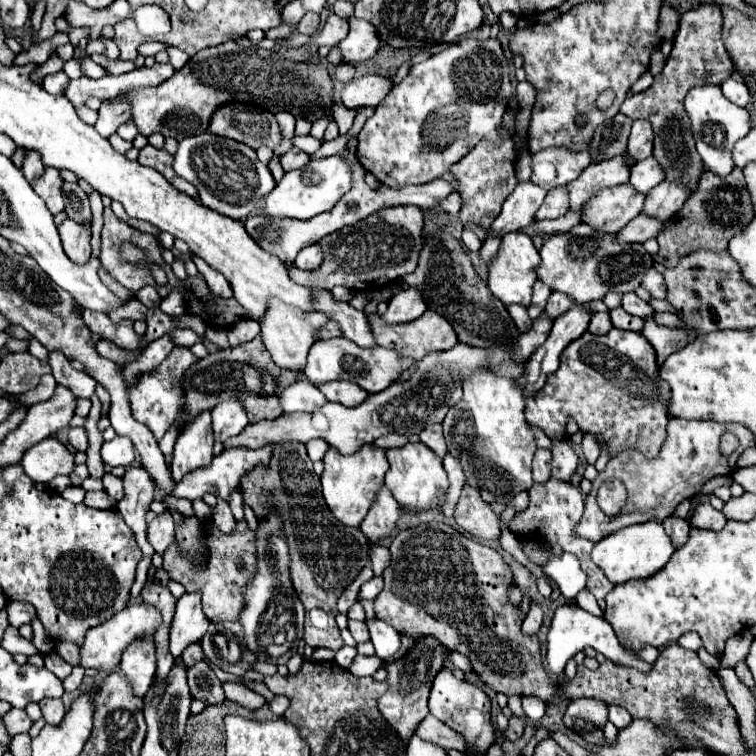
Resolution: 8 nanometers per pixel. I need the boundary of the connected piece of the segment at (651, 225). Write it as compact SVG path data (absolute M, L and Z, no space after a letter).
M639 215L633 221L629 221L629 225L625 225L617 233L617 241L621 241L621 243L643 243L651 237L657 237L663 227L665 227L665 223L661 223L653 217Z

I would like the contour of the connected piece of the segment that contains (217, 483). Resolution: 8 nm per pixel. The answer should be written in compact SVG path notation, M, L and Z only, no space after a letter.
M265 445L261 449L225 449L221 455L213 457L213 463L209 467L187 473L183 477L183 481L179 481L175 485L173 495L193 501L193 499L201 499L205 493L219 493L219 497L229 501L231 491L241 487L241 473L249 473L257 465L269 465L269 455L271 453L273 453L273 445Z

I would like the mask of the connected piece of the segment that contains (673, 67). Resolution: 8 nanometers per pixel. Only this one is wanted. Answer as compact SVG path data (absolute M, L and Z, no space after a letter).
M701 3L695 9L681 15L679 31L673 41L673 51L663 67L663 71L655 77L655 83L633 97L627 97L621 105L621 113L631 119L647 119L653 127L653 157L661 161L661 169L665 169L665 181L685 181L689 193L697 189L701 175L705 171L701 163L701 155L695 149L695 139L689 125L689 115L685 113L683 99L691 87L697 85L721 85L721 81L729 79L733 69L733 61L723 47L721 41L723 29L723 13L717 3Z

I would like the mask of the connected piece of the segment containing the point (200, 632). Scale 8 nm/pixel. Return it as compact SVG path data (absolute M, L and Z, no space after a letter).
M197 591L185 593L177 601L175 619L171 625L171 653L181 661L181 653L187 645L199 641L209 627L209 619L201 611L201 595Z

